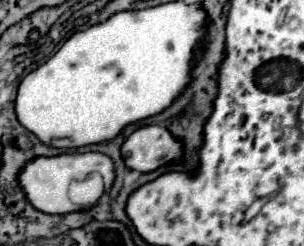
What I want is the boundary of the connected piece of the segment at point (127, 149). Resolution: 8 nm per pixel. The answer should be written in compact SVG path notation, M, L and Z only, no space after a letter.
M143 126L135 130L121 146L125 166L137 172L151 172L165 162L179 160L181 154L181 144L165 126Z

